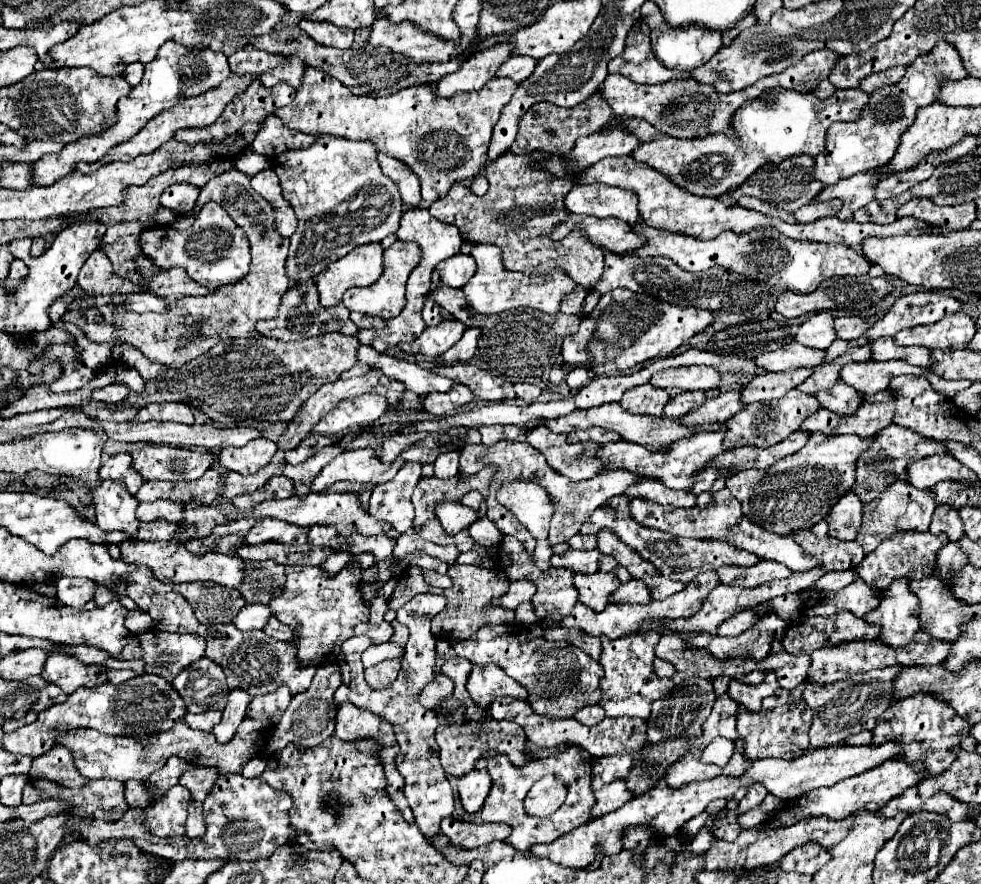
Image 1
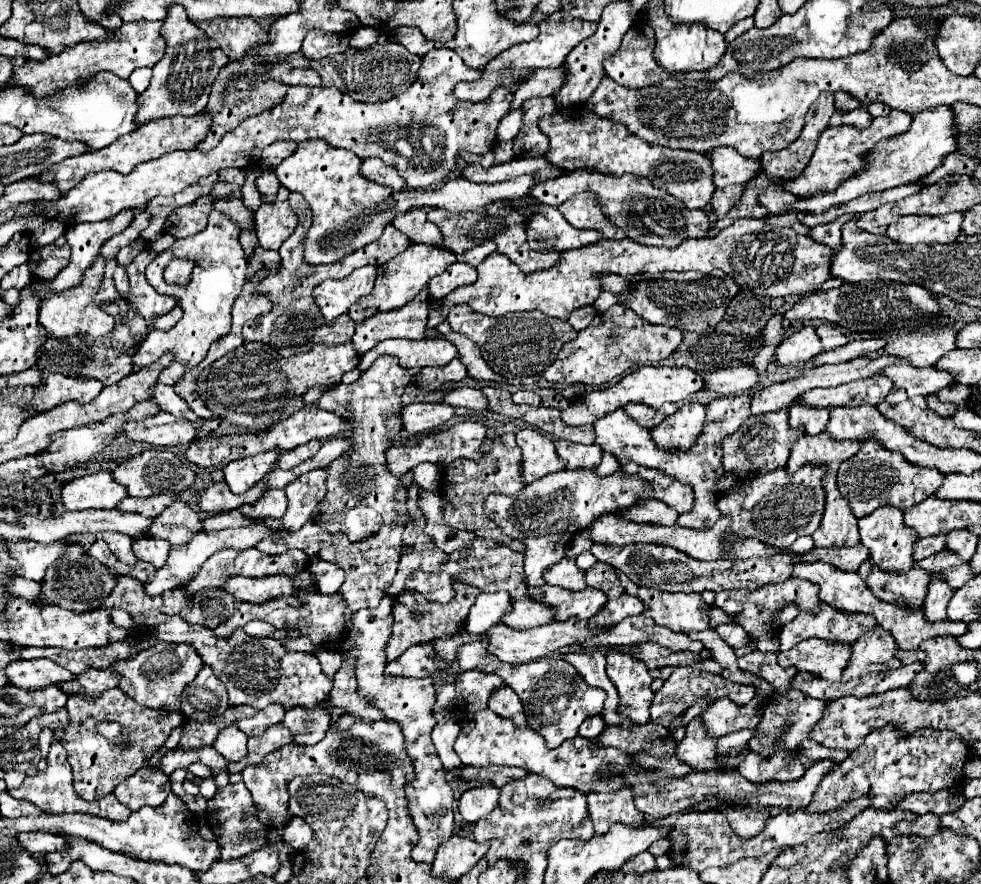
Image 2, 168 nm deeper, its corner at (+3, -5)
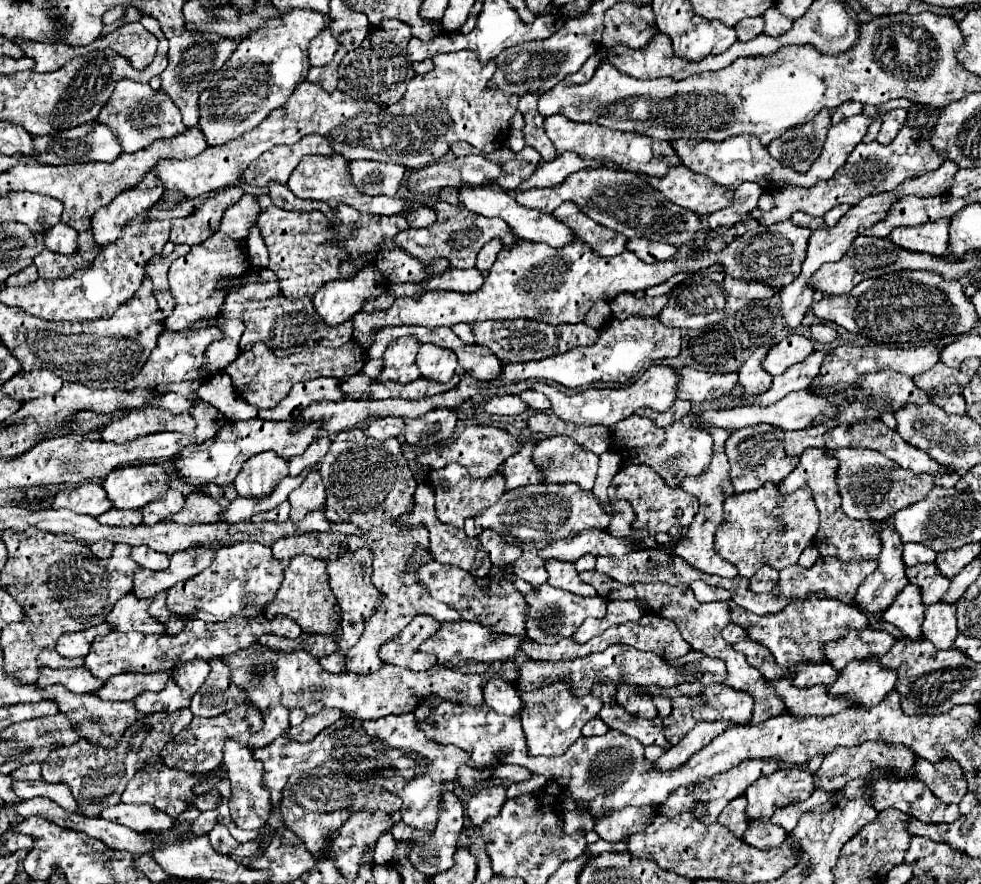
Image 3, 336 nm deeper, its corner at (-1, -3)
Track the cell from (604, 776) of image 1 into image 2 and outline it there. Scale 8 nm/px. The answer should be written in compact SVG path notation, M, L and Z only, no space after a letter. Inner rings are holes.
M621 788L615 794L589 794L589 814L595 826L595 834L607 834L611 824L625 826L641 826L643 816L637 812L633 804L633 792L629 788Z

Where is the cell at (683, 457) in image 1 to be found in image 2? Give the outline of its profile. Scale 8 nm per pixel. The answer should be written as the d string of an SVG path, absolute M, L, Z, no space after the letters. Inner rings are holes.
M555 472L549 474L541 480L535 480L531 484L527 484L519 494L515 496L489 496L485 500L485 516L489 520L493 520L509 538L519 540L525 544L525 584L527 586L543 586L543 572L545 568L557 564L563 556L565 556L565 546L567 540L571 540L577 532L585 530L589 524L597 522L601 516L605 514L619 514L621 510L633 506L637 502L637 496L633 496L633 492L649 492L649 488L645 488L645 484L641 484L641 480L621 480L621 476L617 476L617 472L609 478L599 478L595 472Z

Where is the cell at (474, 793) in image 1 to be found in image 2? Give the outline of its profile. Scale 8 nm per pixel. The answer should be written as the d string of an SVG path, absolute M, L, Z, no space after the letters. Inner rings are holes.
M483 784L463 792L459 800L459 812L465 822L475 824L479 818L489 814L499 802L499 788L495 784Z

